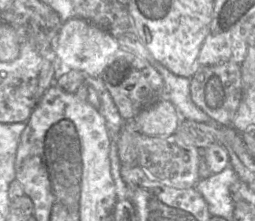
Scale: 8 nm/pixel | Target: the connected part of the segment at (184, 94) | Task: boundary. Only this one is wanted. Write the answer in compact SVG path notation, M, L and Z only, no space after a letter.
M153 62L164 81L163 98L170 101L182 119L199 123L215 123L200 110L192 101L190 95L190 79L173 74L160 63Z

